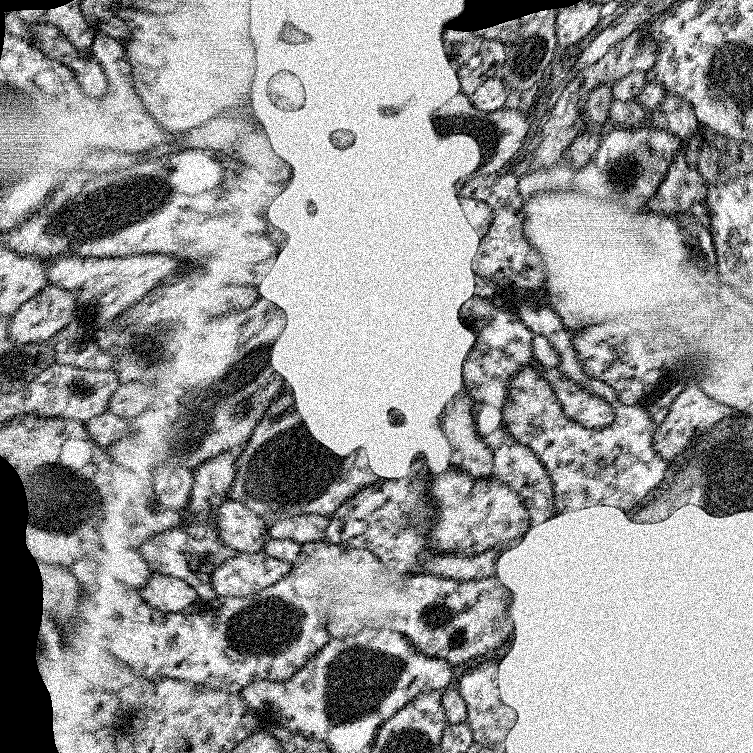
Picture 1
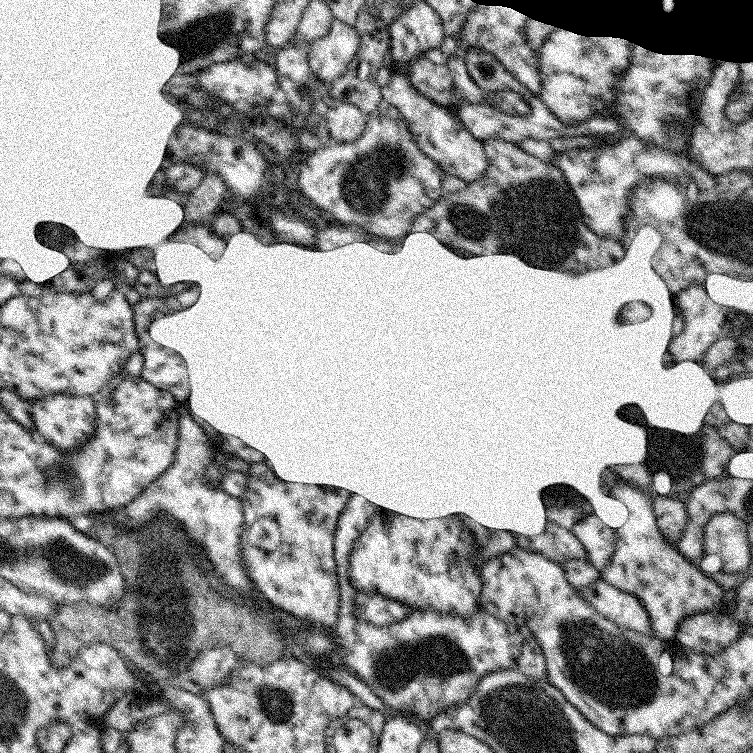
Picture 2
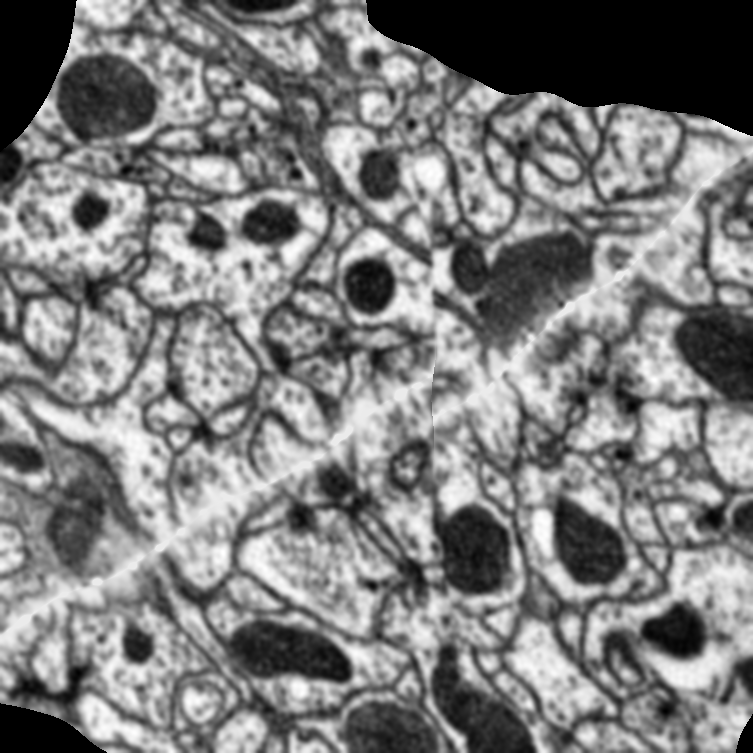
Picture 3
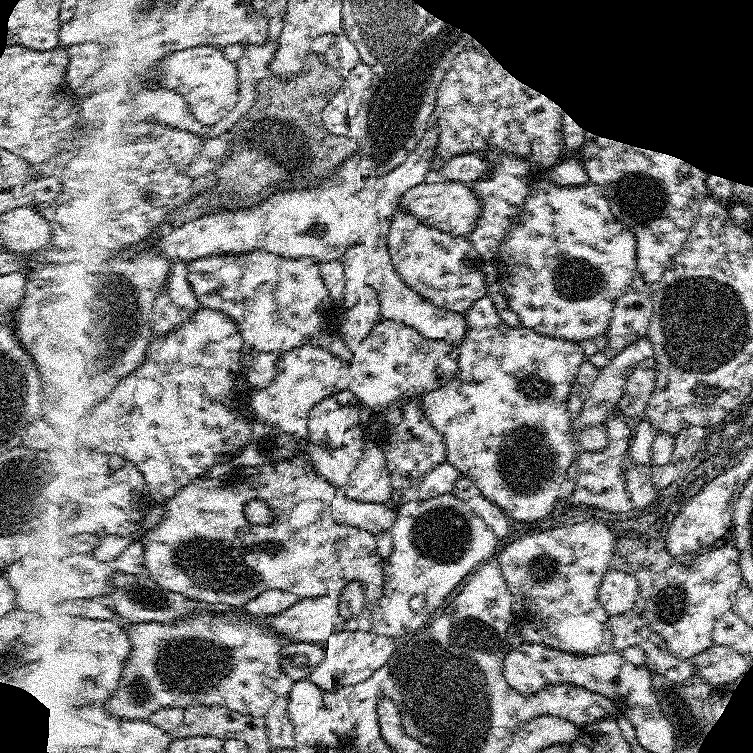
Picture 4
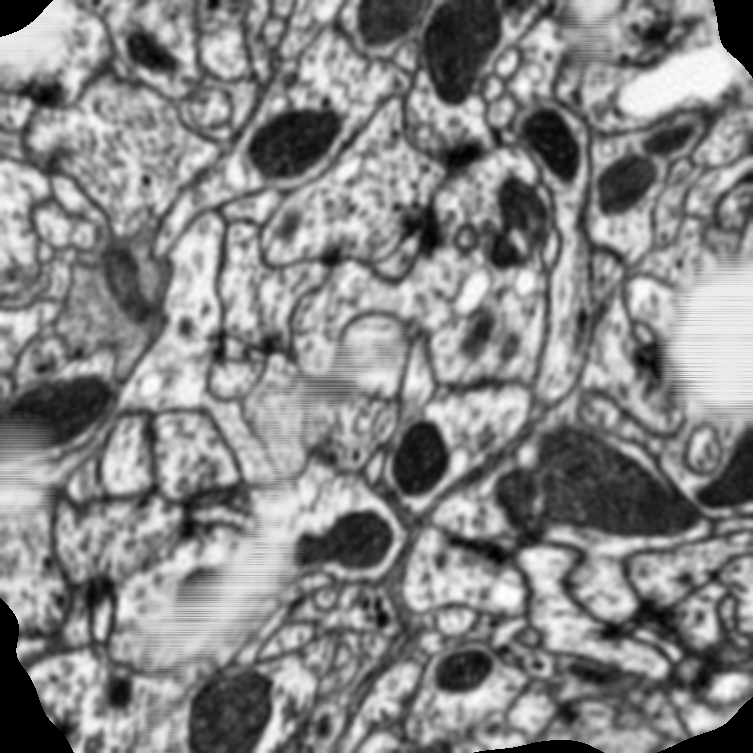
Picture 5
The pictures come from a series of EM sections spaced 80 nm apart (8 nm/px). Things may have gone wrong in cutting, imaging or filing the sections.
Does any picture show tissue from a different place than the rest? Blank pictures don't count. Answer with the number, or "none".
none

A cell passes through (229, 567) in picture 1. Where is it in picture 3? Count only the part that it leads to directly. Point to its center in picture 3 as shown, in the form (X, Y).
(512, 689)

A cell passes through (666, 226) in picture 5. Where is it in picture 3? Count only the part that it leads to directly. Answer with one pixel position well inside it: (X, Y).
(635, 508)

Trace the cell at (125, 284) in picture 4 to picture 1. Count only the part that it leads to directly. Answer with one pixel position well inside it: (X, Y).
(455, 622)

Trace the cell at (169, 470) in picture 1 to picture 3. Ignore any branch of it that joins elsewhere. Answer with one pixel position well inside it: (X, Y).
(568, 626)

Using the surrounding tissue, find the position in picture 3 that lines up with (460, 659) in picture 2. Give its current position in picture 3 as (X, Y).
(337, 666)

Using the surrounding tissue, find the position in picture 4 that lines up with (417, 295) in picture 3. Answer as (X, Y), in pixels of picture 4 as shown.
(420, 581)

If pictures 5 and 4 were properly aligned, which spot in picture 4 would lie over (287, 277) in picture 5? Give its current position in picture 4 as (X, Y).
(257, 342)

